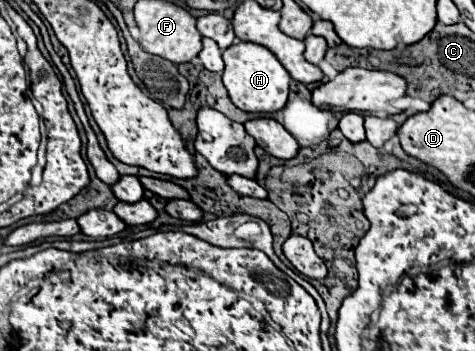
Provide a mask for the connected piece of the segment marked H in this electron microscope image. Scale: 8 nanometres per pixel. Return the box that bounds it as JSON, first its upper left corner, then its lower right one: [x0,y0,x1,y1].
[223,42,289,112]

